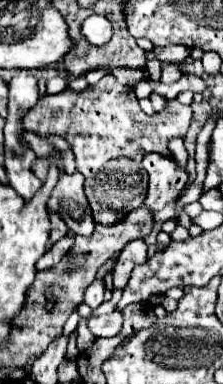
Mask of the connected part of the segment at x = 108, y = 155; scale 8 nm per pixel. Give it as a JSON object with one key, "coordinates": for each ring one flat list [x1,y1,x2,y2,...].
{"coordinates":[[102,79,98,85,88,87,82,93,76,93,76,91,68,89,68,91,62,91,58,95,46,95,24,117,24,129,30,131,30,133,36,133,38,137,60,135,68,141,70,149,76,155,76,169,86,179,84,181,84,191,86,191,94,221,102,223,102,225,114,225,122,217,126,217,130,211,138,209,146,199,148,173,140,165,144,155,146,153,168,155,168,141,172,137,186,135,186,131,190,127,190,121,192,121,190,105,173,102,169,104,164,112,146,115,146,113,142,113,140,105,138,105,138,99,136,99,136,95,132,93,130,87,124,87,114,79]]}

